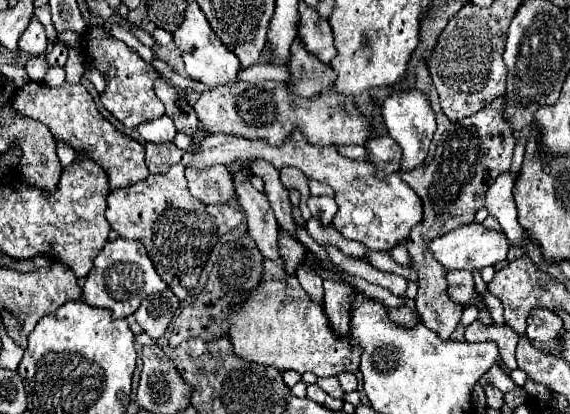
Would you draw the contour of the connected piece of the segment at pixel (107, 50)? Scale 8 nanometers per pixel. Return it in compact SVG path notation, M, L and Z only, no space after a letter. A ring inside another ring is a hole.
M95 26L95 28L87 28L87 32L83 34L81 52L85 56L85 62L97 68L107 82L105 92L101 94L103 106L127 128L137 128L141 122L147 122L165 114L165 106L161 104L161 100L157 100L153 90L153 84L155 80L161 78L161 74L125 42L109 36L103 26ZM111 68L115 68L115 76L107 76Z

